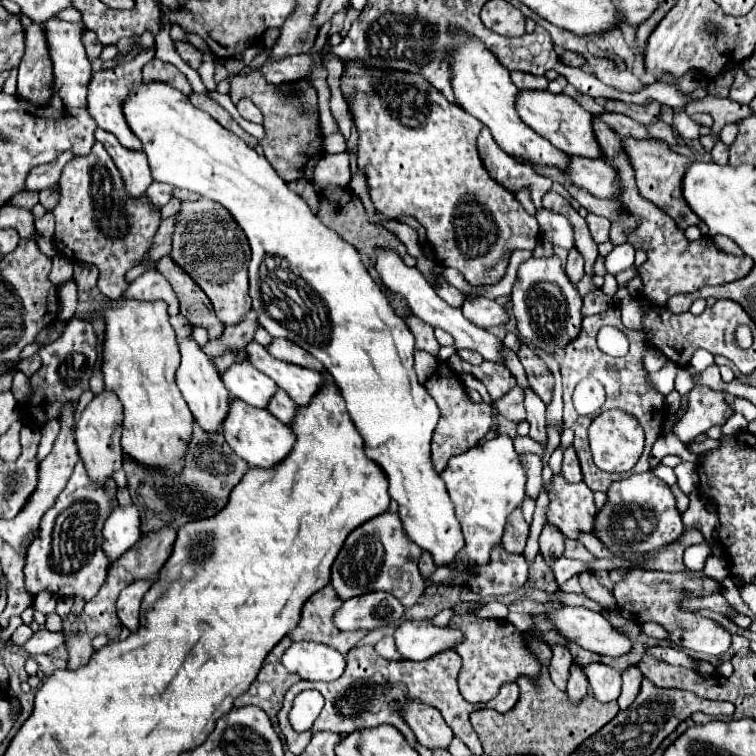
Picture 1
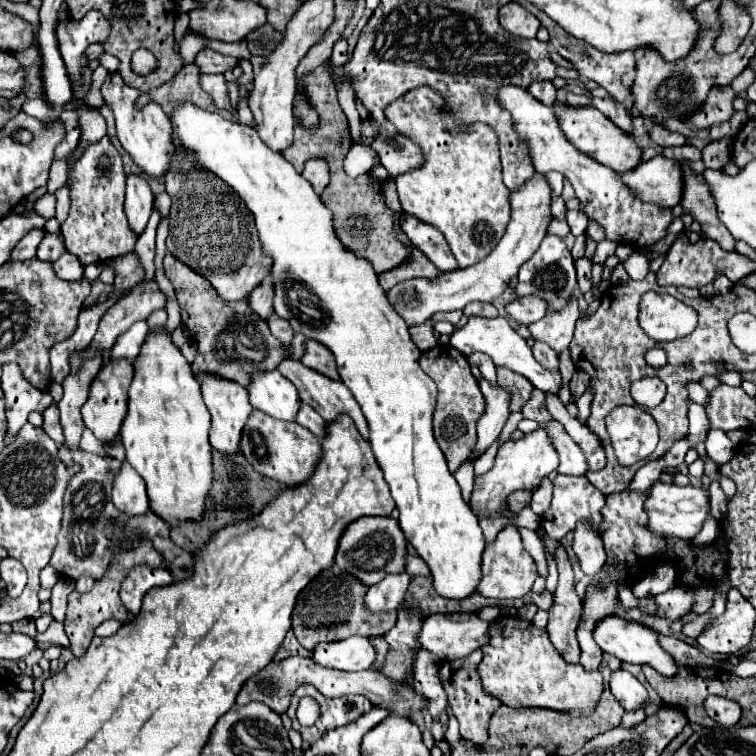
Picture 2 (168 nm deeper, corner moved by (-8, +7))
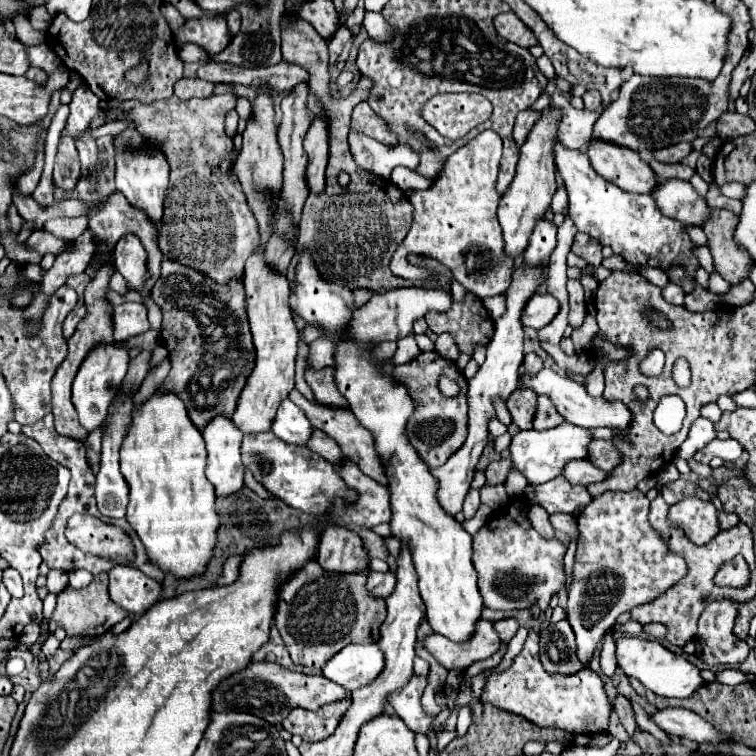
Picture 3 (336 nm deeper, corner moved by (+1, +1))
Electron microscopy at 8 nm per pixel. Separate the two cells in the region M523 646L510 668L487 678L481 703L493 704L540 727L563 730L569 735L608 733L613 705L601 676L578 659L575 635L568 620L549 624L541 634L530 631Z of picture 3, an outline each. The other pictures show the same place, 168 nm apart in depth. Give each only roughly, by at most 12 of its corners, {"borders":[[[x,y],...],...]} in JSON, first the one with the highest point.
{"borders":[[[567,619],[539,634],[539,657],[550,675],[571,676],[578,659]],[[530,631],[481,703],[569,735],[608,733],[614,709],[587,666],[548,674]]]}

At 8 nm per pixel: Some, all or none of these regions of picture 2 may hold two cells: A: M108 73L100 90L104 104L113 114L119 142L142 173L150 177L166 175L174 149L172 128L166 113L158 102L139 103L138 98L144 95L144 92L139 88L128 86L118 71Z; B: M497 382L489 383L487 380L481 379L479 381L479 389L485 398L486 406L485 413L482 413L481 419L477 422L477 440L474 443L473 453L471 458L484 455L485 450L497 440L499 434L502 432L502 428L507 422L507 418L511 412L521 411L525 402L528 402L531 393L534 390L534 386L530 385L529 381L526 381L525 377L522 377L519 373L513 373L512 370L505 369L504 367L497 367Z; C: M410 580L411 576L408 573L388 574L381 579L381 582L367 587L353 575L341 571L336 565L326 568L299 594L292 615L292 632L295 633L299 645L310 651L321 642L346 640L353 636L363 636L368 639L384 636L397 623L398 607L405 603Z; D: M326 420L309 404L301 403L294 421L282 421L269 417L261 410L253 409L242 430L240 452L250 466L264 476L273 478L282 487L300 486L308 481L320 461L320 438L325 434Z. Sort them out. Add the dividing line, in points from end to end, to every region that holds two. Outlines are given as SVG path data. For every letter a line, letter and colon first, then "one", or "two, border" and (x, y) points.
A: one
B: two, border (496, 383), (498, 382), (509, 392), (508, 407), (512, 411)
C: two, border (368, 587), (363, 596), (363, 604), (370, 611), (397, 611)
D: two, border (293, 421), (309, 429), (319, 439)

